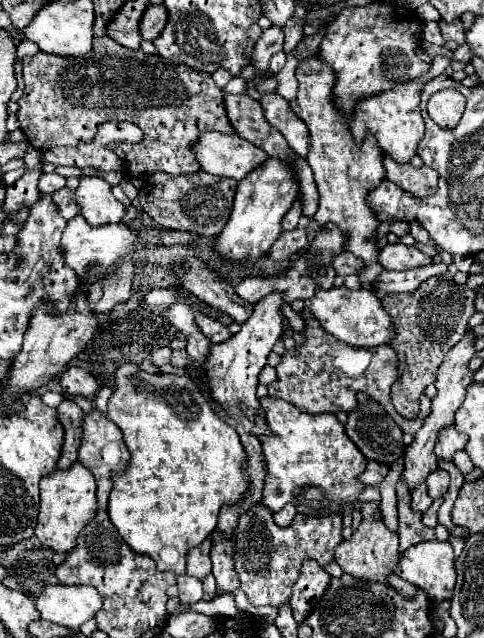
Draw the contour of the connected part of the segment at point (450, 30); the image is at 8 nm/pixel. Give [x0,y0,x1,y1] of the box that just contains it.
[438,18,466,44]

